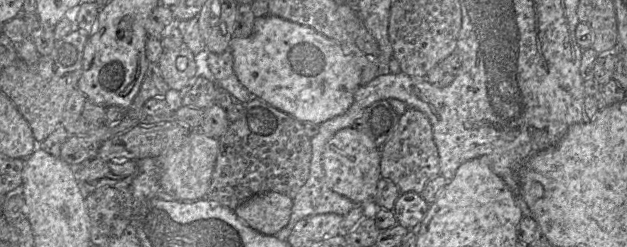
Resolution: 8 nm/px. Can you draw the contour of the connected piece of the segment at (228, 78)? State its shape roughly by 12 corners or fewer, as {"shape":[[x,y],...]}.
{"shape":[[229,49],[209,52],[207,63],[216,86],[242,104],[251,94],[233,70]]}

